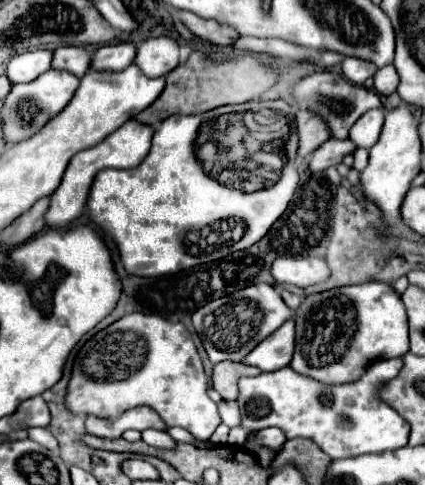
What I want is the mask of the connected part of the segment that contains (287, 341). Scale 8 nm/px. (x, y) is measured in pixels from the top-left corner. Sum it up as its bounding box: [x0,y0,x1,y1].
[242,318,294,372]

